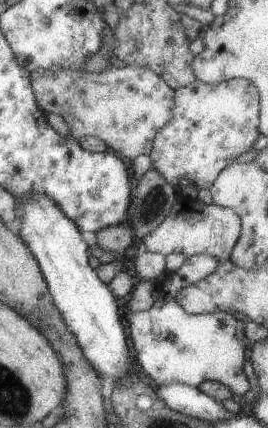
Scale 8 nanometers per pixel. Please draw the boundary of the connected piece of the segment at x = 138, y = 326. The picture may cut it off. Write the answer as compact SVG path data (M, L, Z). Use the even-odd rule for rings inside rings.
M207 254L187 257L171 280L159 285L161 294L150 309L130 312L130 336L137 352L137 360L143 371L158 387L169 384L188 384L199 387L203 380L221 382L234 394L243 396L251 384L245 374L245 362L250 355L250 346L245 336L245 322L237 320L226 311L192 315L187 312L177 296L187 288L202 282L219 268L219 260Z

